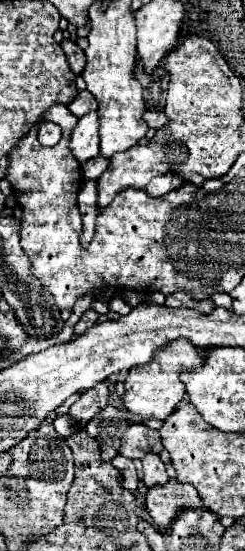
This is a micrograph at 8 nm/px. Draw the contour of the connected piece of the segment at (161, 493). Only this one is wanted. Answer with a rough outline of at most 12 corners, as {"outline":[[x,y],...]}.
{"outline":[[168,481],[152,487],[146,509],[168,529],[184,509],[200,509],[194,487]]}

